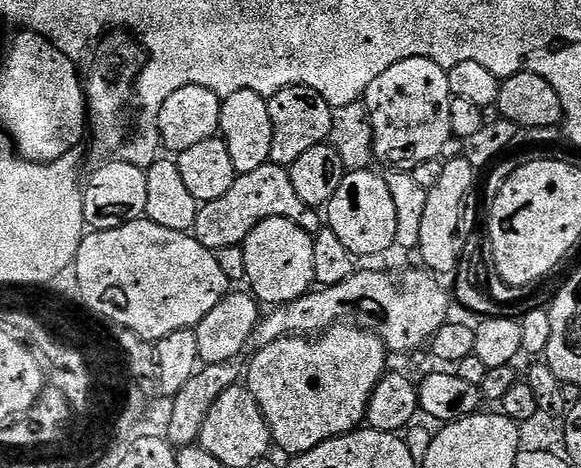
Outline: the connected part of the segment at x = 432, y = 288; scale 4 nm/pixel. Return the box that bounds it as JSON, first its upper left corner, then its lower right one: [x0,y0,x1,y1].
[247,267,451,355]

